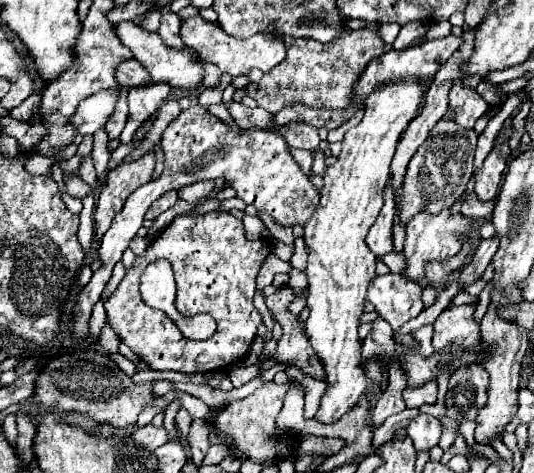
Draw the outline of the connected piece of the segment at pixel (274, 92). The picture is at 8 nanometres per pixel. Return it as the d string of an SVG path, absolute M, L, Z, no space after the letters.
M358 29L346 33L346 37L338 37L326 45L314 39L292 39L282 37L286 45L286 59L266 73L258 83L250 83L246 87L246 95L256 99L258 107L266 111L280 111L286 105L302 101L310 107L326 107L326 109L342 109L350 101L350 91L358 75L364 71L366 63L384 53L384 41L372 33L370 29Z

